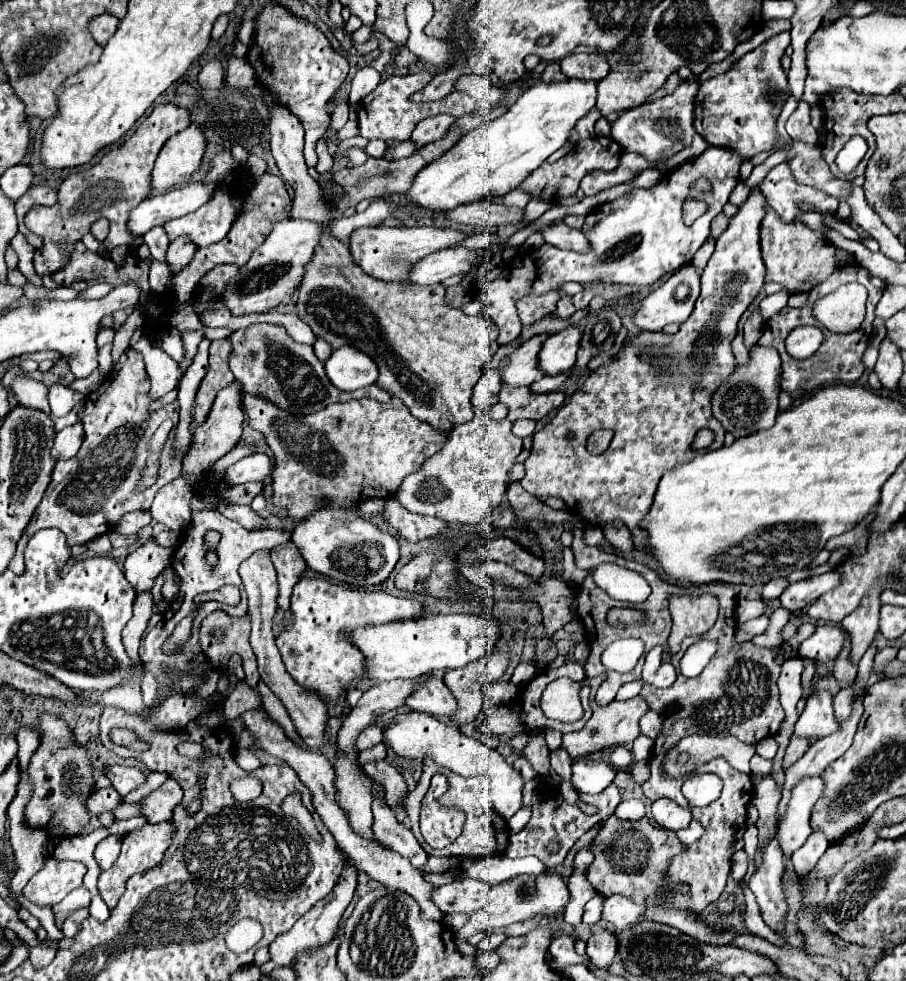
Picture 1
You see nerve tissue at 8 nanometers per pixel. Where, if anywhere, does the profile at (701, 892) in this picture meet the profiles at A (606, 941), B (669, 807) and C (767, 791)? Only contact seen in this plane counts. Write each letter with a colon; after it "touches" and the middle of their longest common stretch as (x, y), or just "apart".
A: apart
B: touches (690, 812)
C: touches (753, 794)

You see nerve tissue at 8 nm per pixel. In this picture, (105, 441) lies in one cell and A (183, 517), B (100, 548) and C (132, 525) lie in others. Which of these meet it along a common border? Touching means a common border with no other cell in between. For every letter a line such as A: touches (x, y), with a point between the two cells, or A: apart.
A: touches (154, 497)
B: touches (96, 537)
C: touches (130, 511)

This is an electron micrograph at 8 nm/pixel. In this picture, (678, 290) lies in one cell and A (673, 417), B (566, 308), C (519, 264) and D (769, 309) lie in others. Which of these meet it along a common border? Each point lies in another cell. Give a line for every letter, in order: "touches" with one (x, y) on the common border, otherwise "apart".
A: touches (696, 299)
B: apart
C: touches (680, 268)
D: apart

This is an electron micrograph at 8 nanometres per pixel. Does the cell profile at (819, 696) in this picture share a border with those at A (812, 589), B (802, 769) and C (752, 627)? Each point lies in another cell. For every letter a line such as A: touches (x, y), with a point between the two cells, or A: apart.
A: apart
B: touches (832, 733)
C: apart

